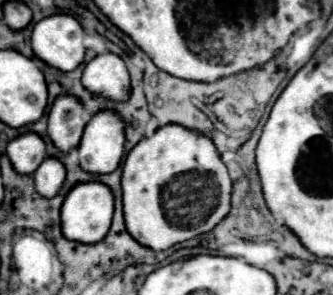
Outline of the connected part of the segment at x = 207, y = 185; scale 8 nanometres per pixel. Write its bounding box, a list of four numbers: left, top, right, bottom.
[122,123,232,251]

